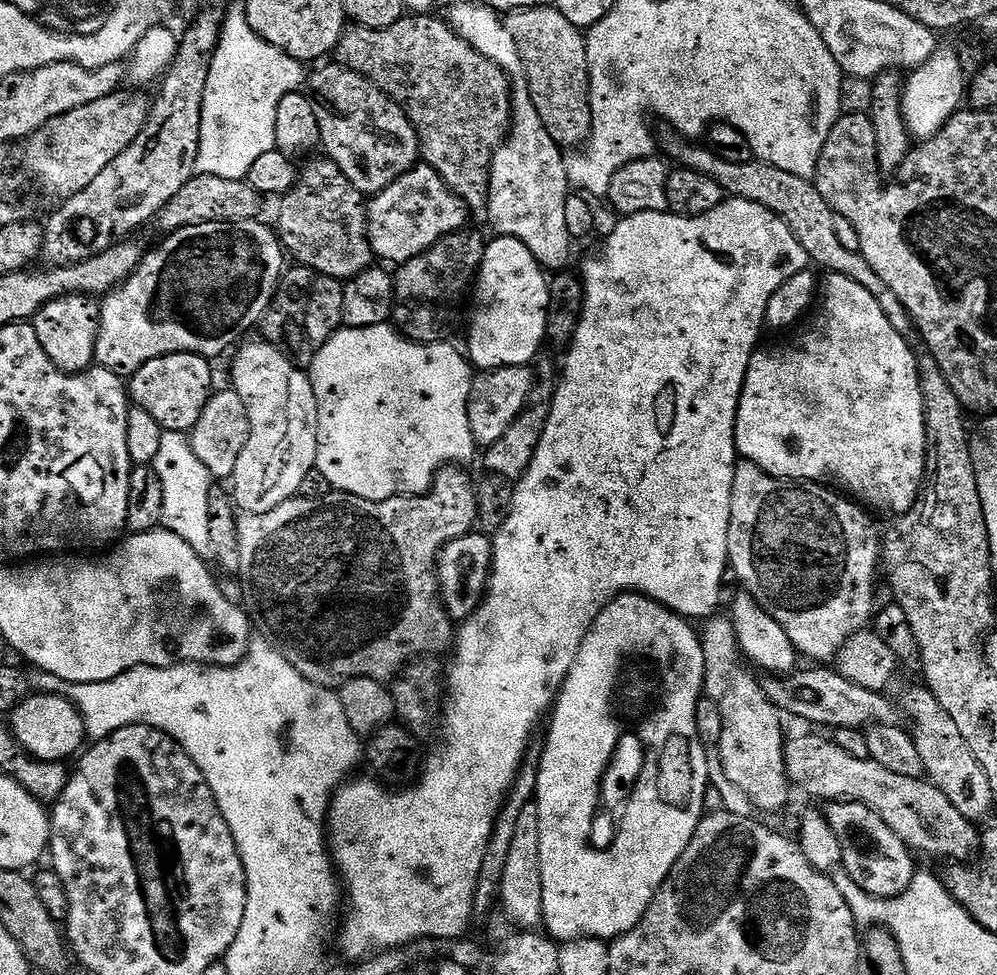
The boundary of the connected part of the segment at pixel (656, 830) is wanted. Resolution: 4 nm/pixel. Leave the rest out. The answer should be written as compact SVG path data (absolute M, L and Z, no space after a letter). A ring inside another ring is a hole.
M621 594L611 600L598 614L592 624L591 632L580 644L578 654L574 658L568 677L564 679L564 687L560 689L555 701L552 716L552 733L546 738L544 750L540 752L539 776L536 783L534 803L539 816L539 869L542 870L542 910L543 927L547 935L557 942L569 940L602 940L611 942L617 936L623 936L630 931L647 910L656 897L656 892L664 884L664 879L672 872L672 867L685 852L686 846L694 838L701 820L706 815L704 795L709 794L710 785L707 774L705 741L700 741L700 728L696 725L696 699L701 699L704 691L704 655L697 629L691 628L689 621L683 616L677 616L669 608L655 604L646 596ZM626 738L634 738L642 752L642 764L638 776L634 778L626 797L612 803L606 796L606 776L614 764L616 752Z

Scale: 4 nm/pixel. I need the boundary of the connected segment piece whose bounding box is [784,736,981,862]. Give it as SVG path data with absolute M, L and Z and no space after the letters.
M796 736L787 741L784 745L784 765L788 771L788 779L793 785L796 784L808 796L817 796L823 802L835 802L838 800L856 800L859 804L866 805L870 810L874 810L878 814L878 818L882 818L882 822L886 822L886 826L890 826L890 830L894 830L894 834L898 834L898 838L902 838L902 842L913 853L925 852L928 856L945 856L948 862L968 862L973 859L980 851L981 833L978 831L977 825L973 821L965 818L958 810L954 810L954 806L950 802L950 798L946 798L946 794L942 794L942 790L938 790L927 779L915 776L914 778L906 778L902 774L894 774L894 770L886 770L886 766L882 766L877 760L865 758L863 755L851 756L844 748L839 748L836 744L831 744L828 740L823 740L820 736Z

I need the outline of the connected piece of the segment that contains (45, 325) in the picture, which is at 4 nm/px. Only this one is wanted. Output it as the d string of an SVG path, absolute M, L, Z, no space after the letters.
M65 295L36 311L31 326L46 350L46 358L59 372L87 372L96 359L96 335L100 329L100 304L93 297Z

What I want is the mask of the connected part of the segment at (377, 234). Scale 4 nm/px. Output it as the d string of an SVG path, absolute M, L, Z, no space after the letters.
M420 162L386 190L375 193L367 205L366 215L373 257L380 259L381 256L393 266L399 266L433 248L443 236L461 231L467 225L464 223L470 209L448 189L433 168Z

